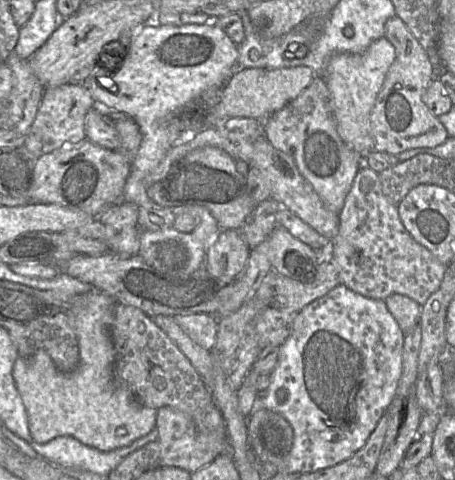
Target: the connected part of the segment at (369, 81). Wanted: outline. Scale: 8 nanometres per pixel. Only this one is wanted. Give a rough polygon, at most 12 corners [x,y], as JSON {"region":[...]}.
{"region":[[395,47],[336,53],[323,78],[338,134],[365,156],[370,114]]}

